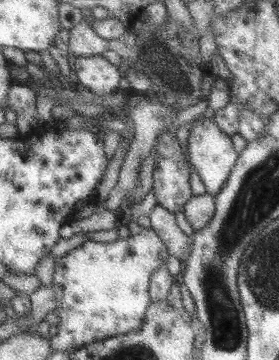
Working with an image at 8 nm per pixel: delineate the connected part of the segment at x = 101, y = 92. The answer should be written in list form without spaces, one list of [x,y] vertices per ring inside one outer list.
[[[102,55],[77,56],[73,71],[76,80],[97,96],[108,96],[123,84],[121,69]]]

